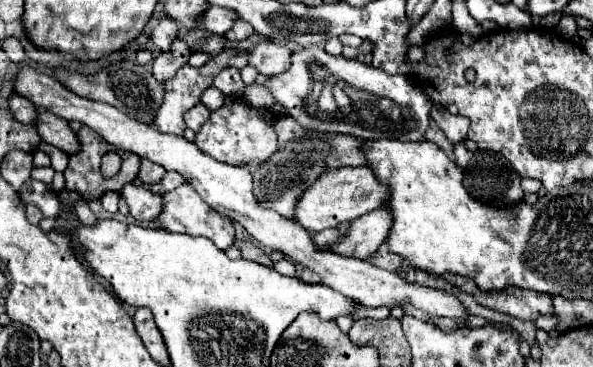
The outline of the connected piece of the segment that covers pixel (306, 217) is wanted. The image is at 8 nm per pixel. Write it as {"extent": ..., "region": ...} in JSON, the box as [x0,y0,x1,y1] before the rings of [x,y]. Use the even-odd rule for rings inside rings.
{"extent":[296,166,382,232],"region":[[[368,166],[362,168],[338,168],[324,170],[298,198],[296,202],[296,222],[300,222],[308,232],[320,232],[326,228],[336,228],[342,222],[352,222],[362,214],[372,212],[382,204],[382,186],[374,182]]]}

